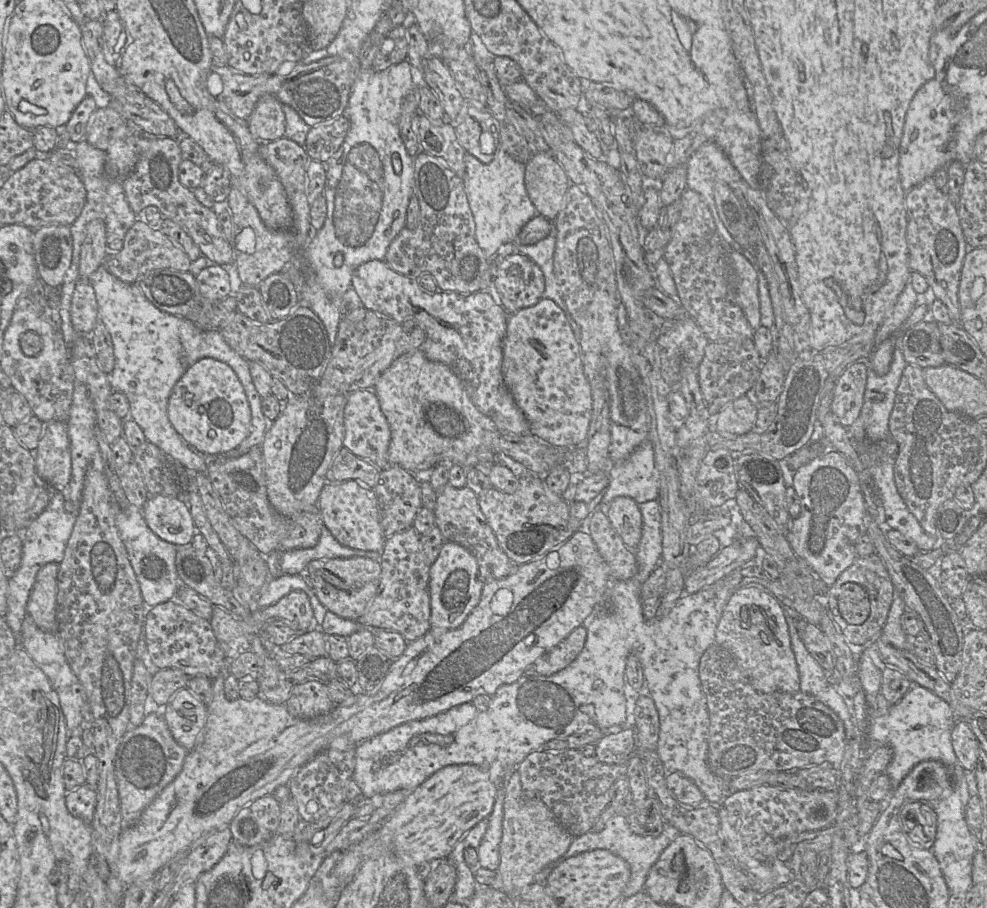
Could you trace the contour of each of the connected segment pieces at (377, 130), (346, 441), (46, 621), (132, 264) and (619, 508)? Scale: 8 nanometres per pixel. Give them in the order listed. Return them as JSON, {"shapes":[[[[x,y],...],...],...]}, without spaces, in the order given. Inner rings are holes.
{"shapes":[[[[404,60],[387,69],[375,72],[372,69],[361,70],[356,77],[343,115],[350,122],[350,128],[343,144],[337,152],[323,163],[326,171],[326,184],[323,195],[327,204],[327,216],[324,225],[313,232],[302,249],[300,259],[307,267],[302,270],[298,262],[291,262],[283,272],[293,282],[298,295],[298,303],[309,307],[323,322],[332,347],[335,344],[338,324],[343,314],[360,307],[358,297],[351,288],[352,275],[361,264],[371,260],[384,260],[388,247],[400,231],[406,227],[406,212],[413,195],[414,157],[409,155],[399,131],[402,103],[407,94],[418,86],[411,73],[411,64]],[[399,154],[402,164],[401,173],[395,173],[392,156]]],[[[360,389],[348,394],[344,407],[343,447],[355,456],[374,464],[378,469],[383,469],[388,466],[390,437],[389,423],[380,409],[374,390]]],[[[47,563],[38,572],[27,603],[27,616],[46,632],[56,632],[59,564]]],[[[137,220],[127,231],[122,249],[117,253],[107,254],[102,264],[120,280],[135,283],[141,275],[153,269],[175,269],[189,272],[191,260],[184,250],[164,235],[158,227],[152,227]]],[[[619,496],[604,509],[625,545],[635,550],[642,536],[643,521],[640,505],[632,498]]]]}

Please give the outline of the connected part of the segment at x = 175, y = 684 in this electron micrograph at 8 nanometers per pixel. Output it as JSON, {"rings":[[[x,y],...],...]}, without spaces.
{"rings":[[[175,668],[154,670],[151,676],[148,697],[158,706],[165,706],[189,680],[183,671]]]}

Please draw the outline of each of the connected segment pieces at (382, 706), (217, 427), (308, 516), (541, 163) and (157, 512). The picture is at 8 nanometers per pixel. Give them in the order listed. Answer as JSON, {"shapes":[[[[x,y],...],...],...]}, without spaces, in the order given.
{"shapes":[[[[580,528],[560,546],[549,550],[535,560],[519,565],[513,574],[503,579],[485,581],[479,604],[472,610],[466,620],[458,628],[430,628],[423,637],[408,642],[403,654],[399,658],[394,659],[390,665],[385,679],[377,692],[373,694],[355,692],[353,696],[349,697],[344,702],[339,705],[335,705],[335,707],[327,714],[314,719],[297,718],[289,713],[285,703],[271,703],[266,701],[261,696],[257,696],[253,699],[243,699],[239,697],[235,700],[228,700],[224,693],[224,679],[226,675],[218,676],[212,680],[213,699],[211,703],[207,705],[207,718],[203,728],[202,742],[198,743],[197,746],[187,752],[182,770],[175,779],[168,784],[142,811],[139,818],[133,825],[124,828],[120,833],[118,842],[118,857],[116,861],[116,877],[127,887],[140,879],[155,876],[155,874],[171,859],[178,855],[183,855],[203,837],[213,831],[216,831],[218,828],[225,828],[226,826],[229,826],[230,822],[241,808],[257,798],[265,795],[272,795],[281,785],[288,785],[293,775],[304,764],[306,764],[319,752],[329,747],[337,739],[347,739],[358,745],[364,740],[386,732],[408,721],[432,717],[457,705],[472,702],[477,695],[487,695],[492,697],[499,687],[516,682],[522,675],[525,674],[525,670],[528,666],[534,664],[539,657],[562,642],[574,629],[583,625],[583,623],[587,621],[588,617],[590,617],[600,604],[606,600],[610,583],[611,576],[606,562],[600,555],[588,530],[586,528]]],[[[201,358],[188,366],[168,401],[168,417],[183,440],[205,455],[237,447],[251,429],[251,409],[242,383],[233,369],[214,358]]],[[[253,447],[234,458],[210,459],[206,473],[234,527],[260,554],[266,556],[271,552],[312,548],[318,543],[324,523],[317,506],[306,508],[290,518],[284,518],[271,506],[260,447]]],[[[538,152],[525,166],[525,187],[537,214],[553,221],[563,207],[570,181],[550,152]]],[[[150,496],[142,508],[147,526],[176,548],[190,545],[196,532],[189,507],[182,498]]]]}

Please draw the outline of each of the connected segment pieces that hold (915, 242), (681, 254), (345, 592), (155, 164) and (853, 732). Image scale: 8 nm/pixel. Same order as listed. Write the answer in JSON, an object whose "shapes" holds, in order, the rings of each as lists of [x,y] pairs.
{"shapes":[[[[933,176],[906,191],[905,203],[909,268],[927,279],[936,298],[948,308],[953,322],[960,324],[960,276],[969,246],[962,231],[957,206],[950,201],[946,193],[937,188]]],[[[687,188],[679,200],[679,218],[664,252],[664,259],[677,288],[679,303],[710,342],[752,339],[754,329],[736,301],[732,247],[718,232],[711,211],[699,193]]],[[[365,557],[317,559],[305,569],[313,584],[312,591],[324,607],[348,620],[357,620],[365,612],[377,591],[380,574],[380,564]]],[[[158,137],[152,139],[143,150],[129,175],[122,181],[122,187],[131,209],[138,214],[147,206],[156,206],[163,218],[179,224],[211,263],[228,266],[233,262],[233,249],[223,235],[214,209],[203,206],[192,190],[179,181],[178,168],[183,160],[178,138]]],[[[786,613],[786,621],[799,673],[799,691],[814,697],[838,715],[843,722],[847,741],[859,739],[859,731],[853,724],[853,717],[849,706],[842,696],[828,683],[826,671],[822,669],[806,649],[796,631],[794,618]]]]}

